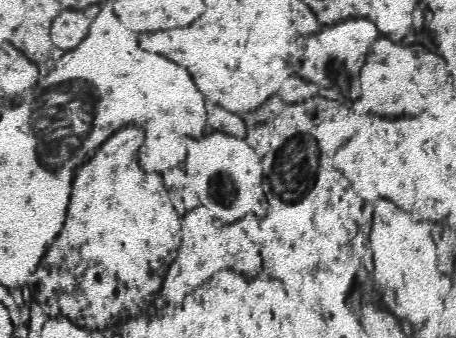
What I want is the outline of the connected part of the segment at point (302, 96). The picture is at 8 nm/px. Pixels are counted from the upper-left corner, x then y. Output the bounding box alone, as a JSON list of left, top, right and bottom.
[279,76,319,104]

